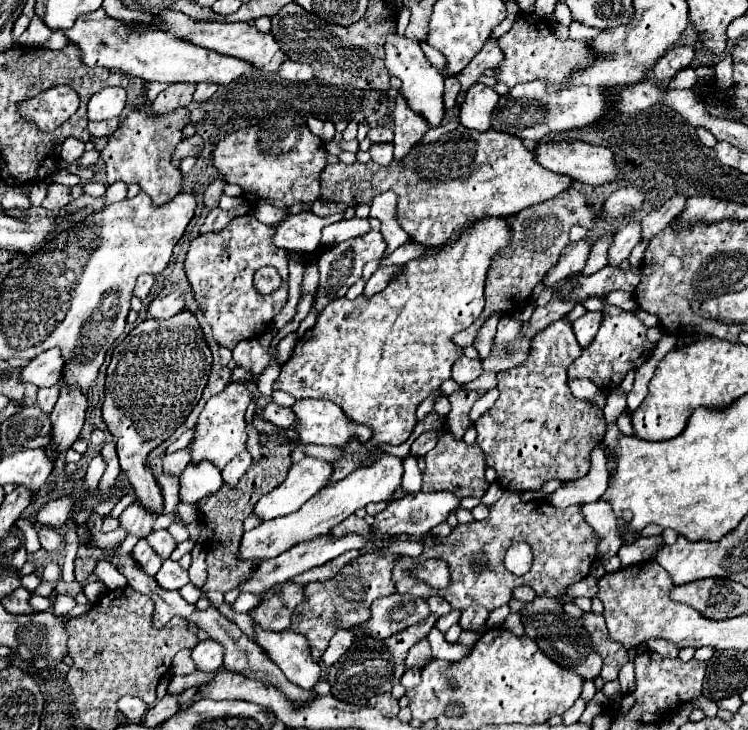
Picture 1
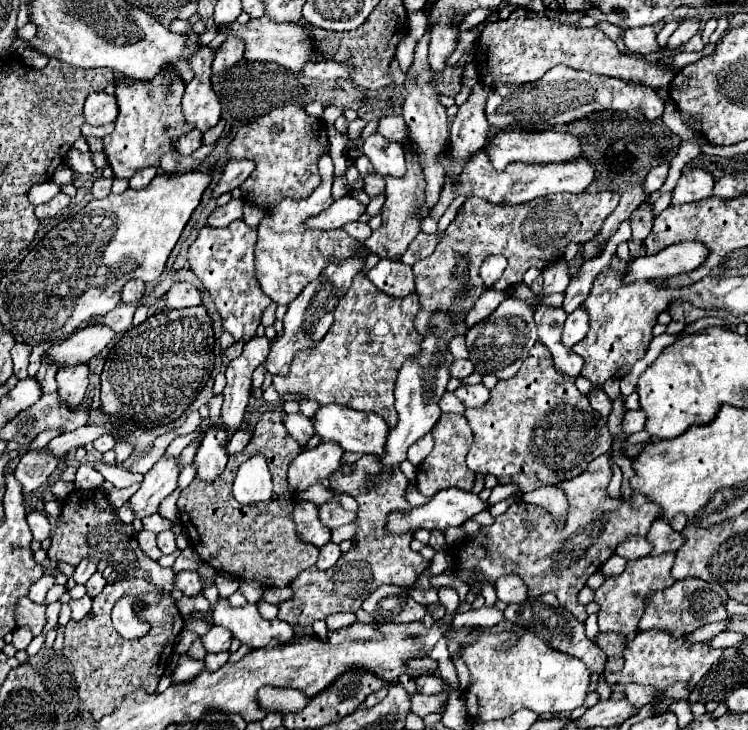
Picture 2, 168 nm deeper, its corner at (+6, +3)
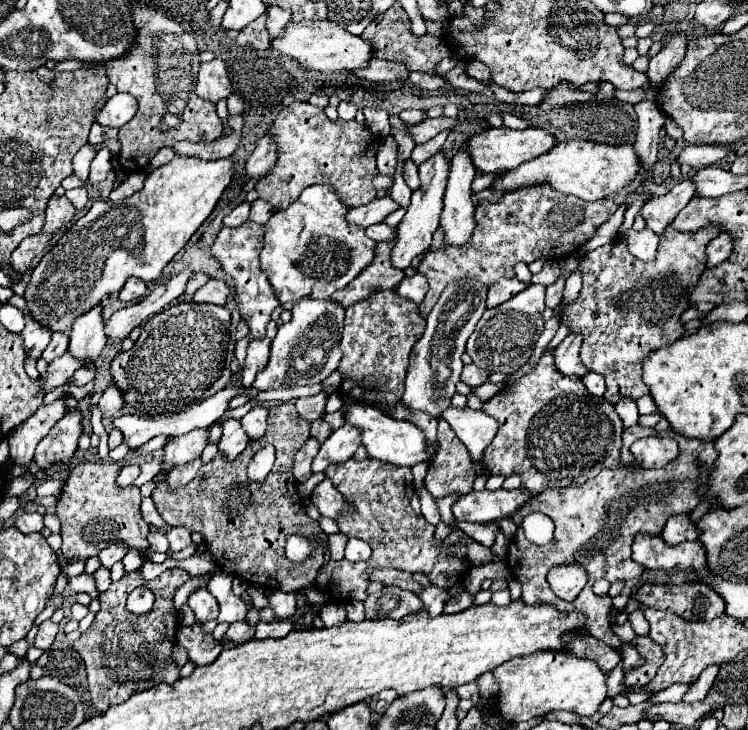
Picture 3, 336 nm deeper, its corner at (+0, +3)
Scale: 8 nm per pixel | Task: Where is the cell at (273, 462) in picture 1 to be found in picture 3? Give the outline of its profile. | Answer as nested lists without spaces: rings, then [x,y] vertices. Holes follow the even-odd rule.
[[[292,402],[278,404],[270,408],[268,416],[268,435],[254,440],[246,446],[246,450],[234,460],[226,460],[222,452],[218,452],[208,464],[204,464],[194,480],[186,486],[178,486],[168,490],[168,482],[162,482],[154,488],[152,500],[156,510],[170,526],[184,526],[192,532],[200,532],[212,556],[216,556],[222,570],[228,570],[236,576],[242,576],[248,584],[258,584],[262,588],[274,588],[282,592],[298,592],[308,588],[324,558],[324,544],[328,536],[322,532],[316,520],[308,518],[302,508],[302,500],[294,488],[292,464],[296,452],[310,438],[310,424],[300,418]],[[276,442],[276,464],[266,476],[264,482],[252,482],[246,476],[246,466],[256,454],[256,450],[266,444]],[[292,534],[306,536],[318,542],[318,550],[314,550],[302,562],[290,562],[284,556],[286,540]]]

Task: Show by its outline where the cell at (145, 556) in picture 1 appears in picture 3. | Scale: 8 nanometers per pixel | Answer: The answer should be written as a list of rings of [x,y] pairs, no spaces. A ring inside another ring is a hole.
[[[148,532],[146,540],[148,540],[148,544],[150,544],[150,548],[152,548],[154,552],[166,552],[166,550],[168,550],[168,540],[166,540],[166,536],[160,534],[160,532]]]

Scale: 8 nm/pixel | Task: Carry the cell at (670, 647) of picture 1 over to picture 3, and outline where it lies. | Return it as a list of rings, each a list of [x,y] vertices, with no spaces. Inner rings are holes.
[[[646,584],[638,588],[636,600],[648,608],[670,610],[684,620],[714,620],[714,616],[724,614],[722,598],[710,592],[706,584]]]

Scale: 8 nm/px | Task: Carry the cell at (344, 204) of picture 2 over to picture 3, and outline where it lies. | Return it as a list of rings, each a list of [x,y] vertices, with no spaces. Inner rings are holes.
[[[386,196],[386,198],[376,198],[376,200],[372,200],[370,204],[352,208],[346,218],[348,218],[350,222],[362,226],[362,228],[368,228],[368,226],[372,226],[372,224],[384,222],[384,218],[386,218],[388,214],[392,214],[394,210],[398,210],[398,208],[400,208],[400,206],[398,206],[390,196]]]

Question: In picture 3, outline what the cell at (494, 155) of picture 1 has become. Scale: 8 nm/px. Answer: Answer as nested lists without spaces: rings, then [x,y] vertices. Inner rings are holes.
[[[568,140],[556,144],[556,148],[548,150],[546,154],[520,164],[518,168],[504,172],[504,176],[494,184],[494,188],[500,190],[516,190],[522,186],[530,184],[550,184],[554,190],[564,192],[564,194],[574,194],[580,200],[594,202],[602,200],[620,188],[628,186],[640,172],[640,162],[638,154],[634,150],[634,144],[626,142],[620,146],[610,146],[610,144],[598,144],[598,142],[588,142],[588,140]]]

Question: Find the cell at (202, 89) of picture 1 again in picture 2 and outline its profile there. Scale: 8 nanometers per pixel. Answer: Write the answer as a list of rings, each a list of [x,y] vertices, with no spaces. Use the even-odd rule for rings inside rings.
[[[226,40],[222,46],[216,50],[216,58],[212,64],[212,74],[220,74],[226,68],[234,66],[242,58],[242,44],[238,40]]]

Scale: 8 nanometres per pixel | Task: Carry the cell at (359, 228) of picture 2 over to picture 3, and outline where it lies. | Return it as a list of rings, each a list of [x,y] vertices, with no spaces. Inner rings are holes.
[[[374,224],[374,226],[366,228],[366,234],[376,242],[392,242],[396,238],[396,228],[392,228],[388,224]]]

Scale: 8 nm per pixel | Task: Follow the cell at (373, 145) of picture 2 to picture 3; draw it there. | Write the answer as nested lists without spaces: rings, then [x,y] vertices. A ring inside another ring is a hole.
[[[412,160],[406,162],[406,166],[404,166],[404,180],[406,180],[406,184],[410,186],[410,190],[418,190],[418,188],[420,188],[418,168],[416,168],[416,164],[414,164]]]

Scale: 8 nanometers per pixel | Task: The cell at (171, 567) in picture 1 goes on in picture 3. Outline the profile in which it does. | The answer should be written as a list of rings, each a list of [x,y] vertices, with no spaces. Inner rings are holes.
[[[198,588],[190,594],[188,606],[194,610],[198,622],[210,622],[218,618],[218,602],[206,588]]]

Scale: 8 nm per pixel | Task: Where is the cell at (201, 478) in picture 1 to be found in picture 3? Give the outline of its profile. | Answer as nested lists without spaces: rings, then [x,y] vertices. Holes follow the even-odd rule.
[[[228,418],[228,420],[222,424],[222,428],[224,428],[224,434],[222,434],[222,438],[220,438],[218,448],[220,448],[220,452],[224,452],[224,456],[226,456],[228,460],[234,460],[234,458],[246,448],[246,444],[248,444],[250,438],[248,438],[248,434],[244,432],[240,420]]]

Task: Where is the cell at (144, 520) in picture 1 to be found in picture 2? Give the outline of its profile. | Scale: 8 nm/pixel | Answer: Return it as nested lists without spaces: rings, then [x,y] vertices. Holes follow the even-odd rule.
[[[162,456],[152,466],[152,470],[144,476],[144,482],[142,482],[140,490],[128,500],[134,516],[142,520],[146,516],[152,516],[154,512],[158,512],[160,502],[170,492],[174,492],[178,474],[180,474],[180,468],[176,466],[176,458]]]

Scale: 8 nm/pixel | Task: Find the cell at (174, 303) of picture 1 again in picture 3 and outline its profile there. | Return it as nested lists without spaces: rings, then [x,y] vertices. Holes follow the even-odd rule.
[[[210,280],[206,286],[202,286],[196,294],[194,300],[196,302],[208,302],[208,304],[218,304],[224,306],[228,296],[230,296],[230,288],[222,282],[222,280]]]

